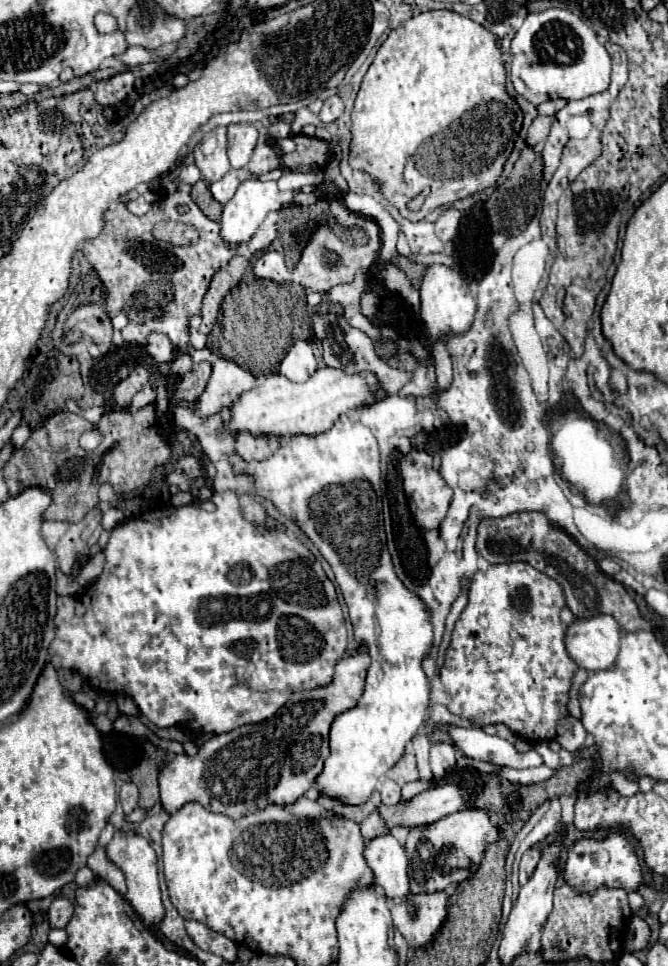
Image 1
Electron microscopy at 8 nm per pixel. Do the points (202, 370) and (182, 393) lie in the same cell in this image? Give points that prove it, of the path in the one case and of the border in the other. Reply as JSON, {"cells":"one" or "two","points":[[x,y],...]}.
{"cells":"one","points":[[190,393]]}

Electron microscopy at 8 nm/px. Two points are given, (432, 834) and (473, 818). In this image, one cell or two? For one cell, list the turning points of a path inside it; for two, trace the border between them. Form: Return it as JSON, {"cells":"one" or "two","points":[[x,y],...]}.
{"cells":"one","points":[[456,828]]}

